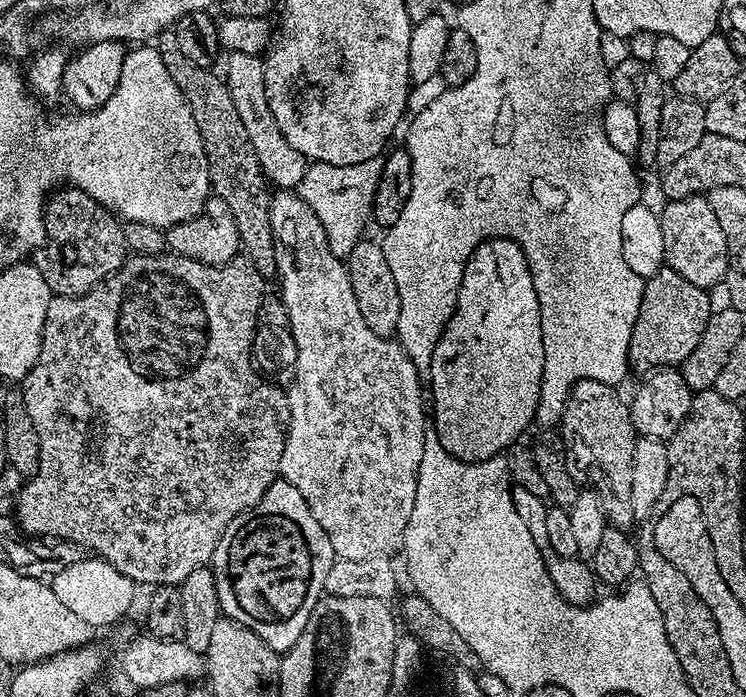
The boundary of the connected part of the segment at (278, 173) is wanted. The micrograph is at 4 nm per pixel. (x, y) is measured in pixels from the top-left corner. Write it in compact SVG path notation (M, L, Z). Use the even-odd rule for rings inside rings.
M228 52L228 61L224 64L222 79L230 90L230 98L234 98L234 107L242 118L246 135L250 138L250 146L254 146L254 154L258 154L258 162L264 171L269 185L280 190L294 190L302 182L309 161L304 159L286 138L282 138L282 130L278 130L278 122L274 122L274 114L270 114L270 102L266 102L266 74L264 61L260 56L251 56L241 52Z

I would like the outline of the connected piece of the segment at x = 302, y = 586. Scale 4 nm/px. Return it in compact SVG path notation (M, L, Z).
M278 478L254 507L238 514L238 518L226 526L214 550L210 567L216 579L221 613L231 623L241 624L243 628L258 634L258 638L262 638L262 642L266 642L273 652L286 653L294 642L298 642L302 630L306 630L306 622L314 606L325 595L326 574L330 574L330 566L335 559L337 554L330 546L330 538L326 538L326 530L318 526L318 518L310 514L306 498L302 498L290 482Z

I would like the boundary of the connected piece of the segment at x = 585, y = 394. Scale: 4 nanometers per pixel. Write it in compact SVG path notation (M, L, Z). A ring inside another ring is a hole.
M581 380L564 406L558 432L575 471L584 472L588 483L585 485L600 499L605 520L611 527L628 530L632 519L638 516L630 502L630 485L634 482L632 463L638 437L629 405L625 401L623 404L616 392L619 391L611 384Z

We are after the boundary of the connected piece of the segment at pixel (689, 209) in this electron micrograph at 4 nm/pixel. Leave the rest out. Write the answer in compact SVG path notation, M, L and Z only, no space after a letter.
M700 194L684 196L680 200L669 200L663 206L664 212L659 213L659 218L664 235L665 265L699 288L712 290L715 284L723 285L728 275L728 243L707 199Z

